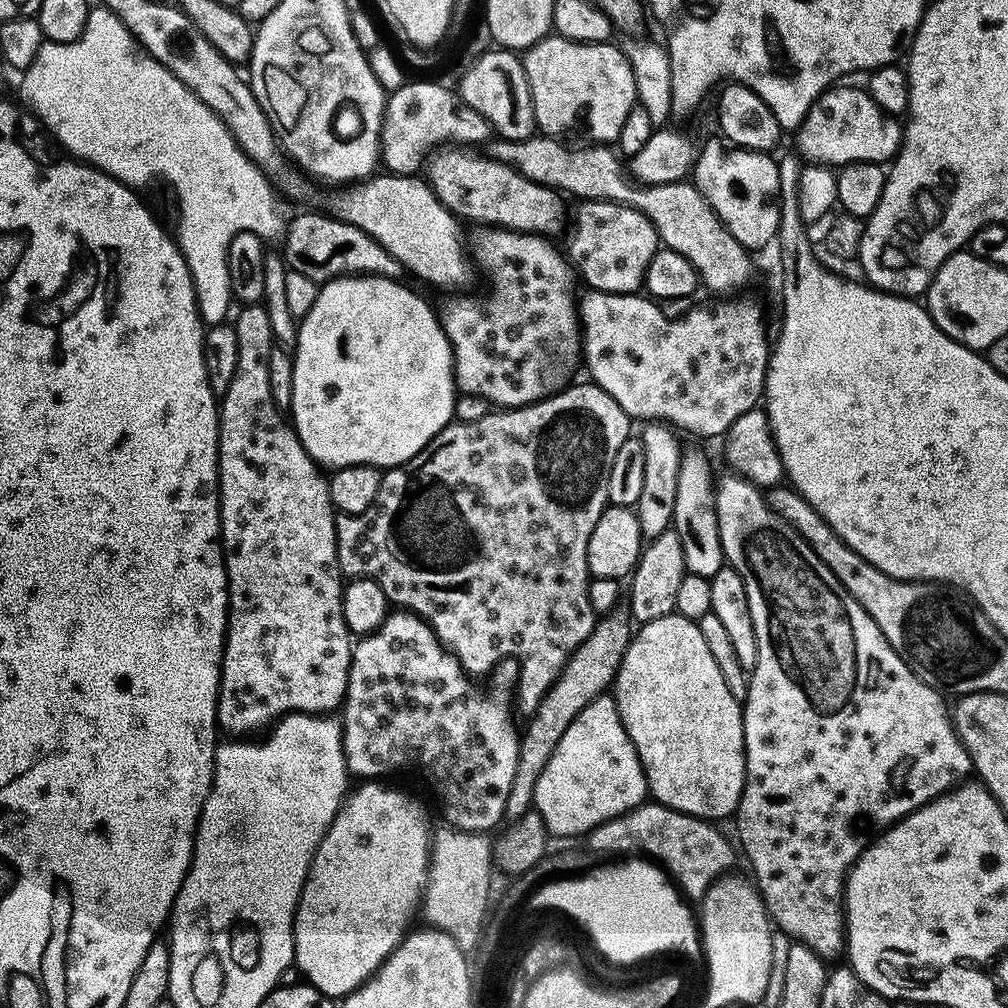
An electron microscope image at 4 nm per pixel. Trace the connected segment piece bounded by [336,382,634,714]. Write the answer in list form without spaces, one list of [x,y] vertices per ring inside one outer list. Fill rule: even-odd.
[[[573,383],[551,396],[544,397],[536,404],[527,404],[521,408],[492,410],[487,416],[478,418],[478,422],[453,422],[447,424],[439,434],[414,458],[405,464],[397,464],[381,475],[378,486],[378,498],[366,510],[357,516],[343,514],[336,517],[336,549],[341,573],[354,580],[373,580],[382,586],[389,605],[397,609],[413,612],[432,628],[433,634],[441,644],[456,657],[469,677],[487,677],[497,666],[505,662],[514,662],[518,675],[514,683],[514,700],[520,703],[525,714],[538,710],[542,698],[556,684],[562,674],[566,662],[575,653],[586,638],[590,638],[594,630],[598,613],[590,604],[590,573],[588,570],[588,547],[590,534],[594,534],[594,526],[598,526],[598,518],[602,518],[605,508],[609,507],[608,483],[610,468],[614,466],[614,458],[622,442],[633,431],[633,421],[597,384]]]

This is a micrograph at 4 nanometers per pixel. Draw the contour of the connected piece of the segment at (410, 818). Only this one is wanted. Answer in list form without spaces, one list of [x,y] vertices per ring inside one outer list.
[[[364,782],[361,788],[353,787],[350,795],[340,805],[338,814],[330,826],[330,830],[322,838],[322,842],[316,851],[316,857],[308,868],[308,881],[300,895],[300,904],[296,907],[296,919],[292,930],[294,946],[296,947],[295,967],[300,967],[300,972],[305,981],[315,986],[319,992],[324,992],[333,998],[343,998],[359,988],[364,981],[369,980],[376,971],[384,965],[384,960],[399,946],[409,931],[408,923],[420,904],[420,896],[425,895],[430,871],[430,832],[428,836],[428,812],[408,792],[400,788],[391,788],[388,782]]]

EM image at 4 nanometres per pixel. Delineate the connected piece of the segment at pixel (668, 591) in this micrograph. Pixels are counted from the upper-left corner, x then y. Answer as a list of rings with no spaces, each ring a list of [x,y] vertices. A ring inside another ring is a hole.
[[[674,530],[657,531],[643,545],[640,561],[632,571],[630,583],[626,588],[626,607],[631,613],[631,619],[637,625],[654,622],[654,618],[671,616],[676,612],[678,586],[682,586],[682,578],[686,575],[686,558],[682,550],[682,538]]]

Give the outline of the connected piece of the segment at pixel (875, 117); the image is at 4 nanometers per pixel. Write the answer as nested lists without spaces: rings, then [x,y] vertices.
[[[833,86],[810,106],[806,118],[795,129],[795,151],[805,161],[821,166],[843,166],[870,162],[883,165],[900,150],[902,124],[895,116],[888,116],[863,88]]]

